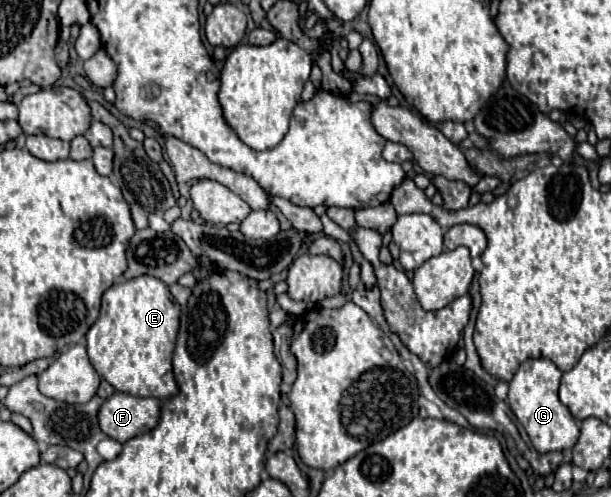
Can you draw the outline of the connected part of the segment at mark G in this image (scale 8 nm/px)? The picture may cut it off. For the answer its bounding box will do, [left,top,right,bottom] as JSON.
[508,358,578,452]

